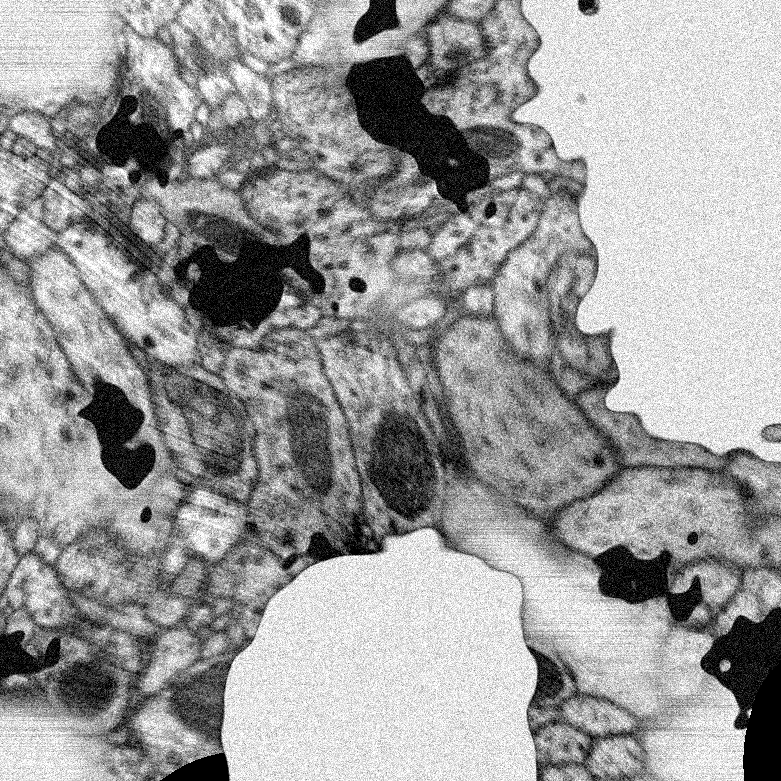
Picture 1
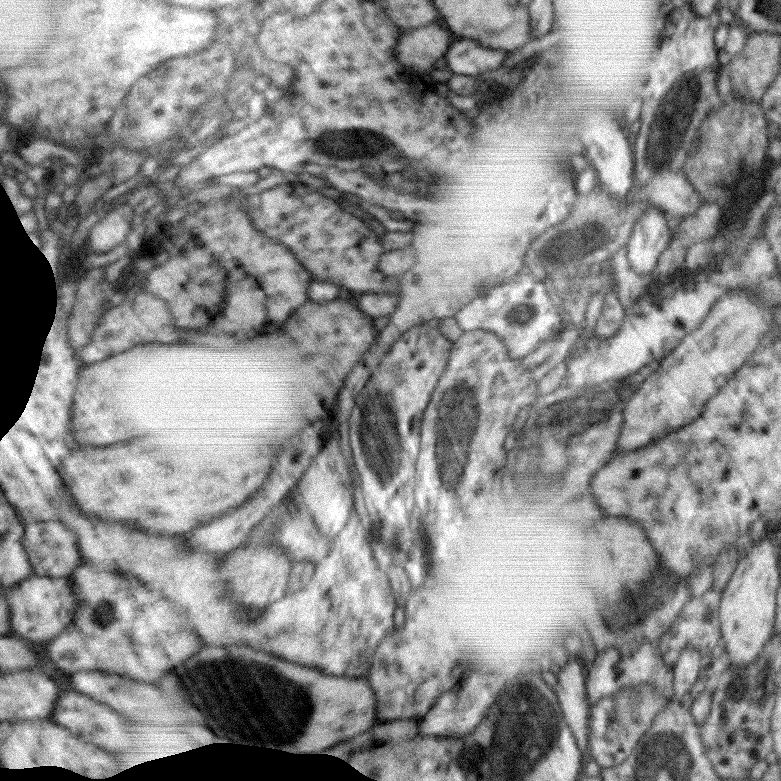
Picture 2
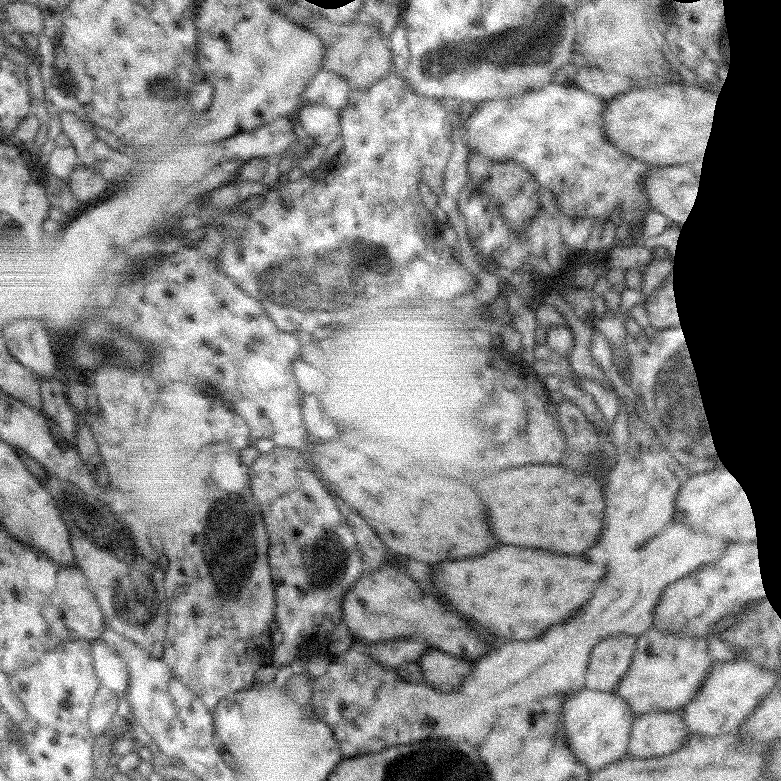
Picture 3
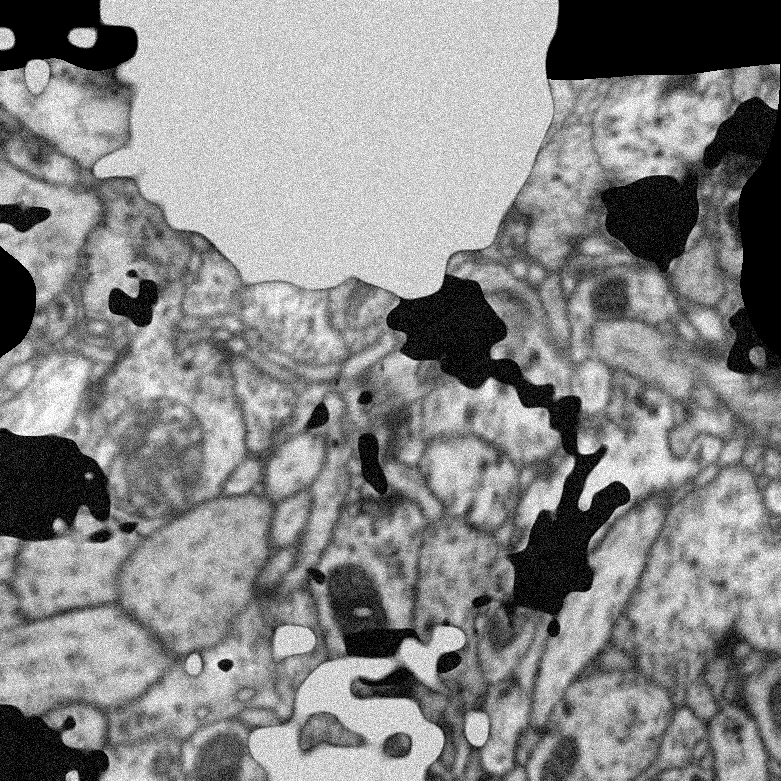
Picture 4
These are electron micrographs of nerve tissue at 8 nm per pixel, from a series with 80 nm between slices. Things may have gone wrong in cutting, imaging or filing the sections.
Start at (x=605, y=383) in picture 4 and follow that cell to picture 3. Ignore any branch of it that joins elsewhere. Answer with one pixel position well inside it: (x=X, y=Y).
(x=30, y=343)

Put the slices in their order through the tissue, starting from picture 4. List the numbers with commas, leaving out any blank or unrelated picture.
4, 1, 2, 3

